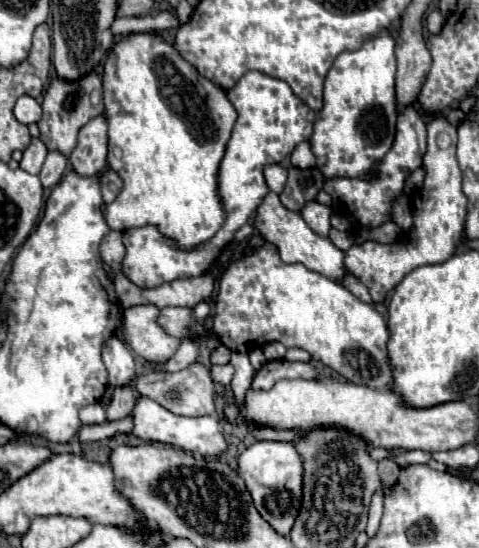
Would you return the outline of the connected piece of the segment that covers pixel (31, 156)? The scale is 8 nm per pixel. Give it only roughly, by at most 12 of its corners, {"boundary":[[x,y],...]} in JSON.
{"boundary":[[39,138],[23,152],[19,166],[39,174],[47,148]]}

